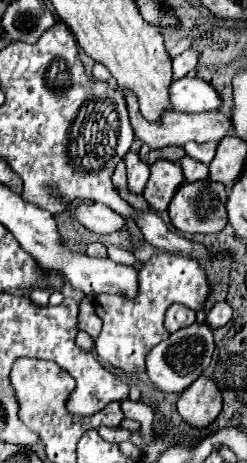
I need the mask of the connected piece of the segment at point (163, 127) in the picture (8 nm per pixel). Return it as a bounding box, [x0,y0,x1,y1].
[122,91,230,149]

